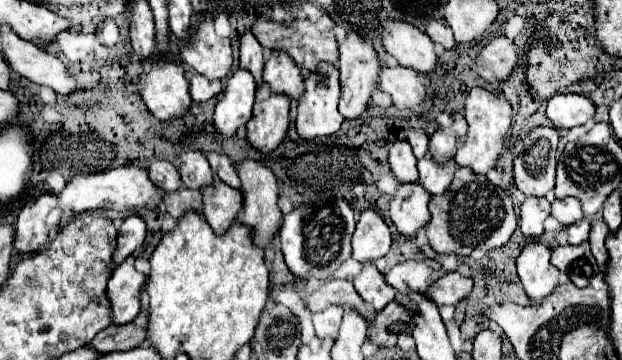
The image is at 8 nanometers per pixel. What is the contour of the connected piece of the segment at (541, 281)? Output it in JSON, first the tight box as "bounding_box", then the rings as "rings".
{"bounding_box":[517,242,559,302],"rings":[[[529,242],[517,258],[517,274],[531,302],[551,294],[559,280],[559,270],[551,264],[551,250],[539,242]]]}

